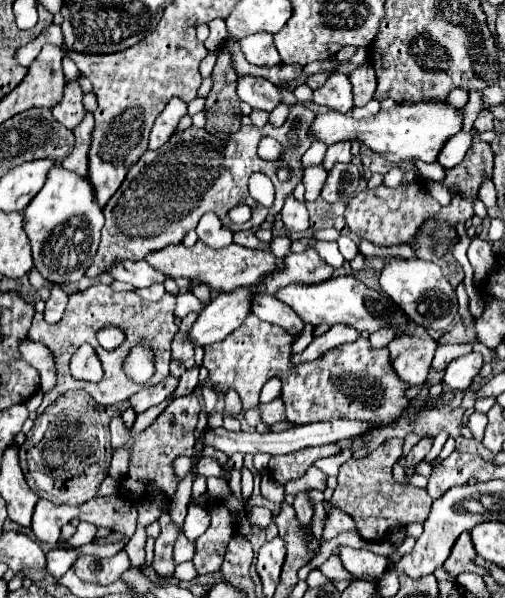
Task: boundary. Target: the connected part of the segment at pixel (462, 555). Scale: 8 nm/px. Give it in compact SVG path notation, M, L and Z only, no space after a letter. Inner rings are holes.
M464 532L460 534L460 538L456 540L454 548L452 548L452 554L448 556L448 560L444 562L444 570L448 570L448 574L452 578L456 578L460 572L474 572L474 574L488 574L484 568L476 566L472 560L476 556L476 550L472 546L472 540L470 540L470 532Z

